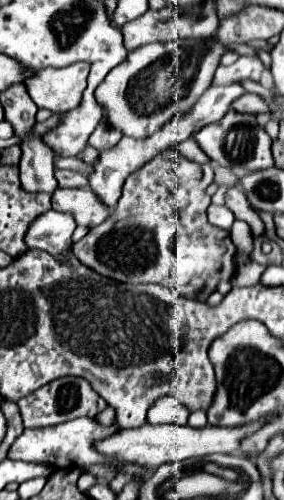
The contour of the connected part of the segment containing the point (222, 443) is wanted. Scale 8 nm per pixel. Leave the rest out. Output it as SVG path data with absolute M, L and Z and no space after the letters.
M252 423L246 427L236 429L218 429L218 427L204 427L204 429L192 429L192 427L180 427L180 425L150 425L138 429L118 429L106 439L96 441L94 449L106 457L114 457L116 461L126 463L138 463L138 465L150 465L158 467L162 463L182 463L192 457L206 457L212 453L234 453L240 447L240 441L248 437L248 433L254 433L262 423Z

